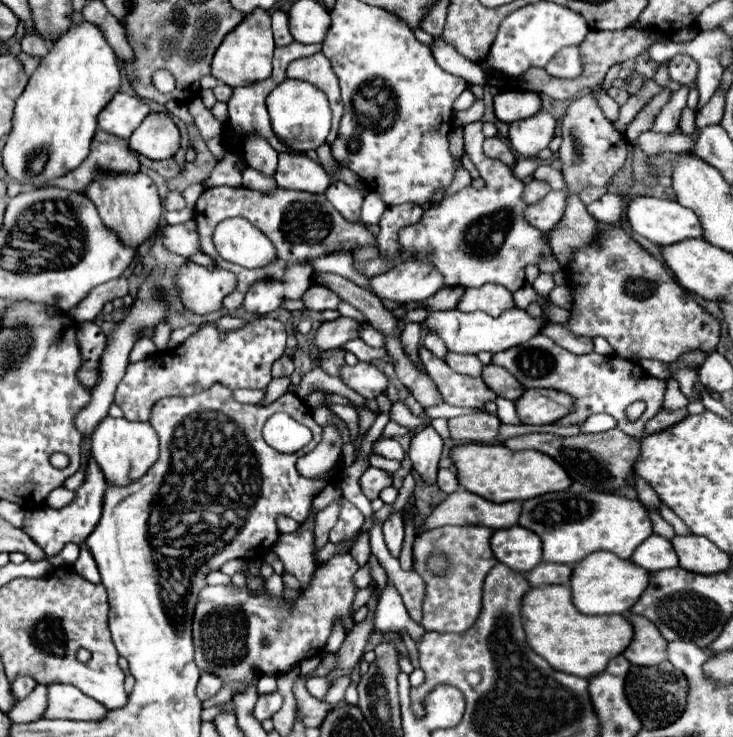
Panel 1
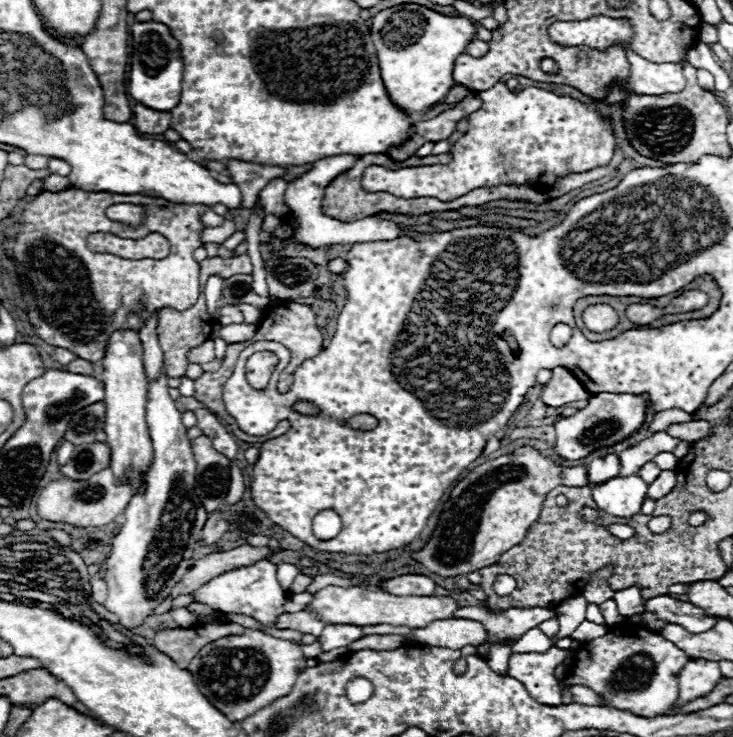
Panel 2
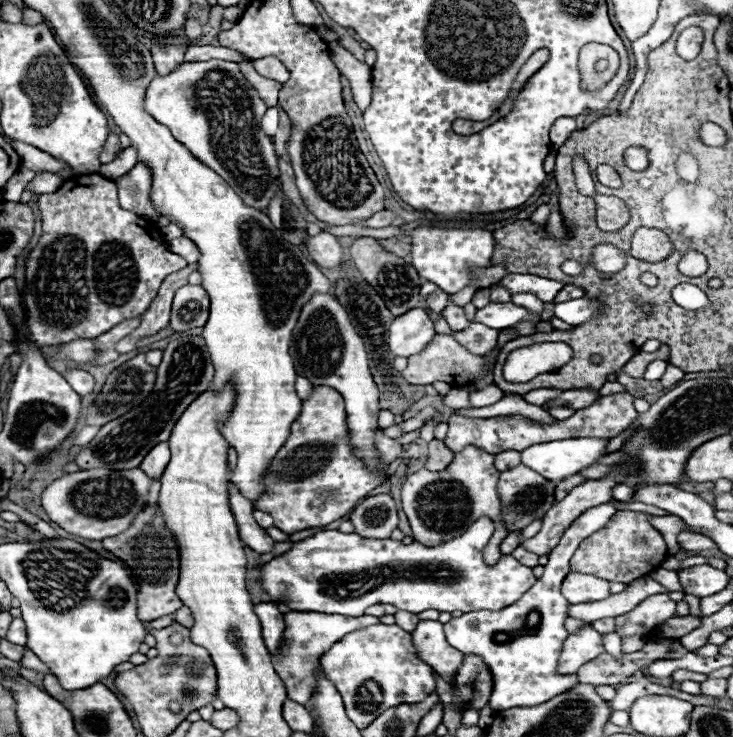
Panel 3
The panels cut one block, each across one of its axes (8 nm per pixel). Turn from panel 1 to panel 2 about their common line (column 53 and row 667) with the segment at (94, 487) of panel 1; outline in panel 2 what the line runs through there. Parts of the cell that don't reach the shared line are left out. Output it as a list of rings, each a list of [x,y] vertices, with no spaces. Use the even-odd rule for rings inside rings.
[[[552,646],[548,652],[538,654],[512,654],[508,662],[508,674],[520,680],[534,700],[546,706],[560,706],[562,694],[558,680],[554,676],[554,668],[570,654],[570,650],[558,650]]]

